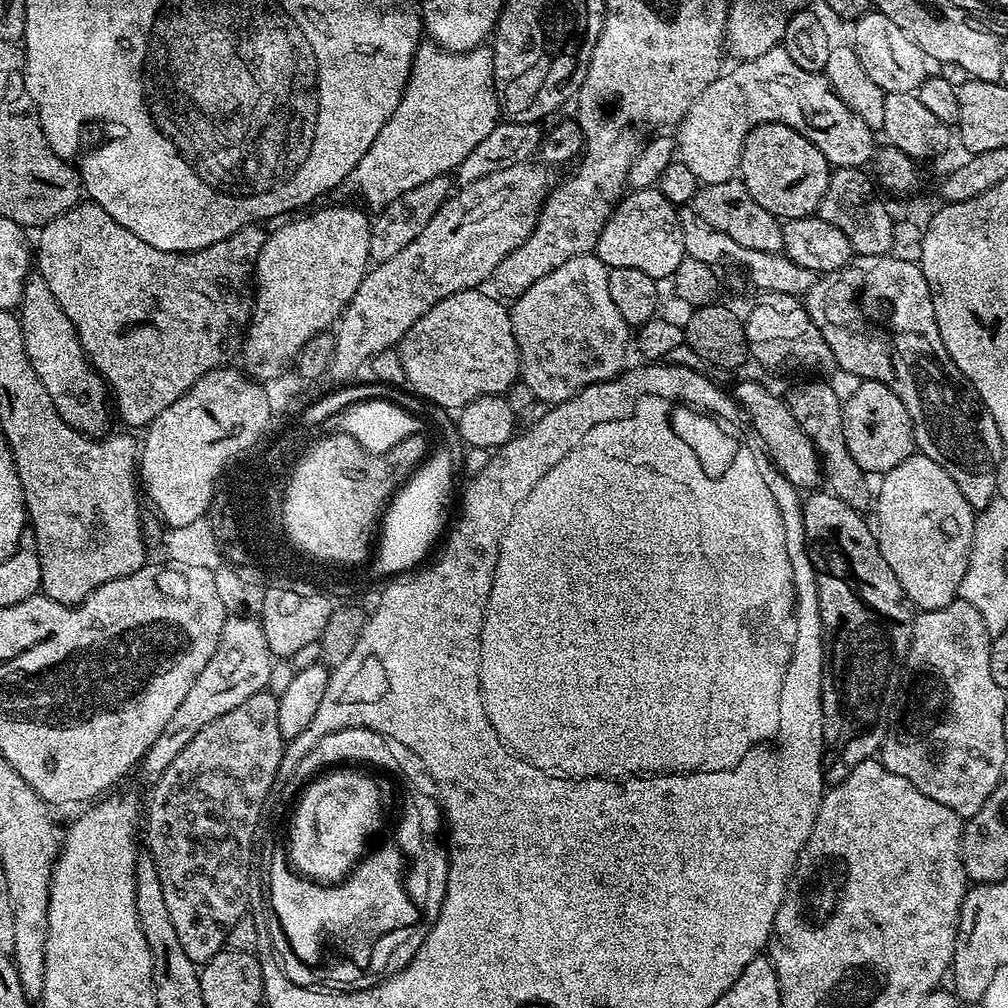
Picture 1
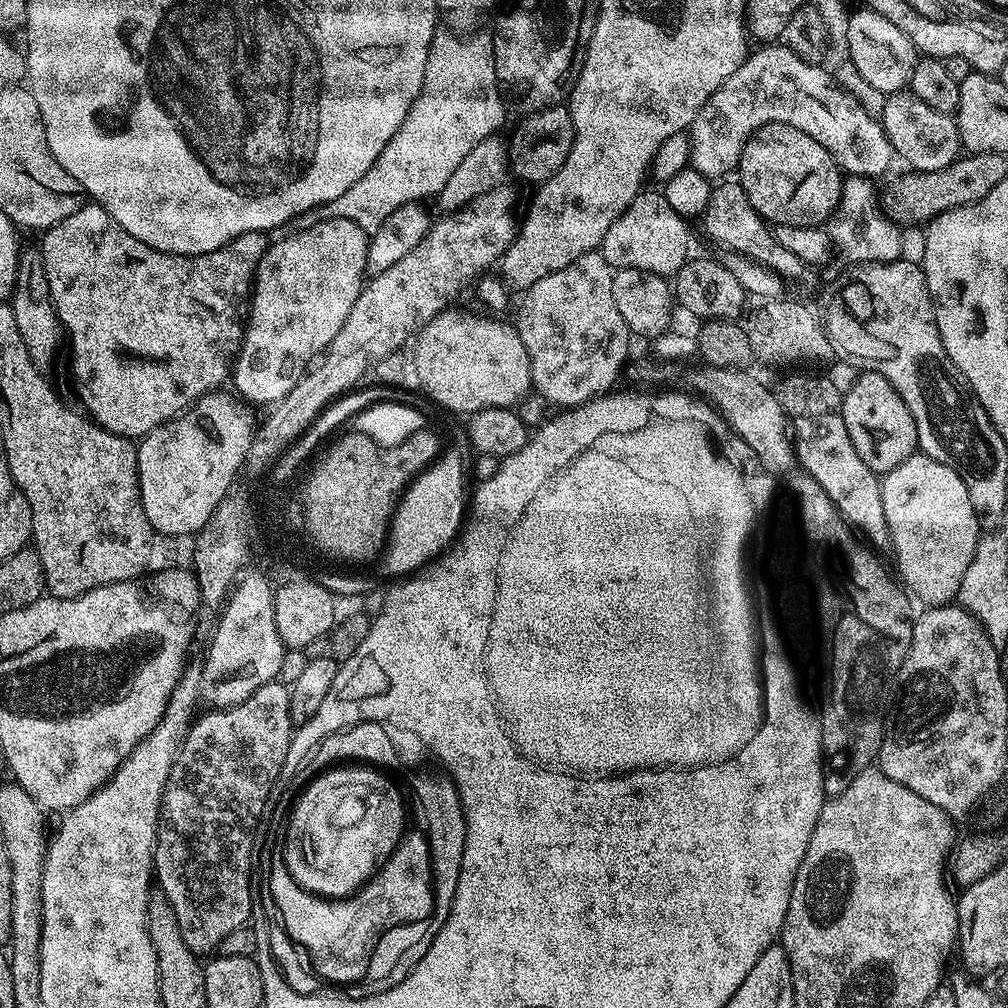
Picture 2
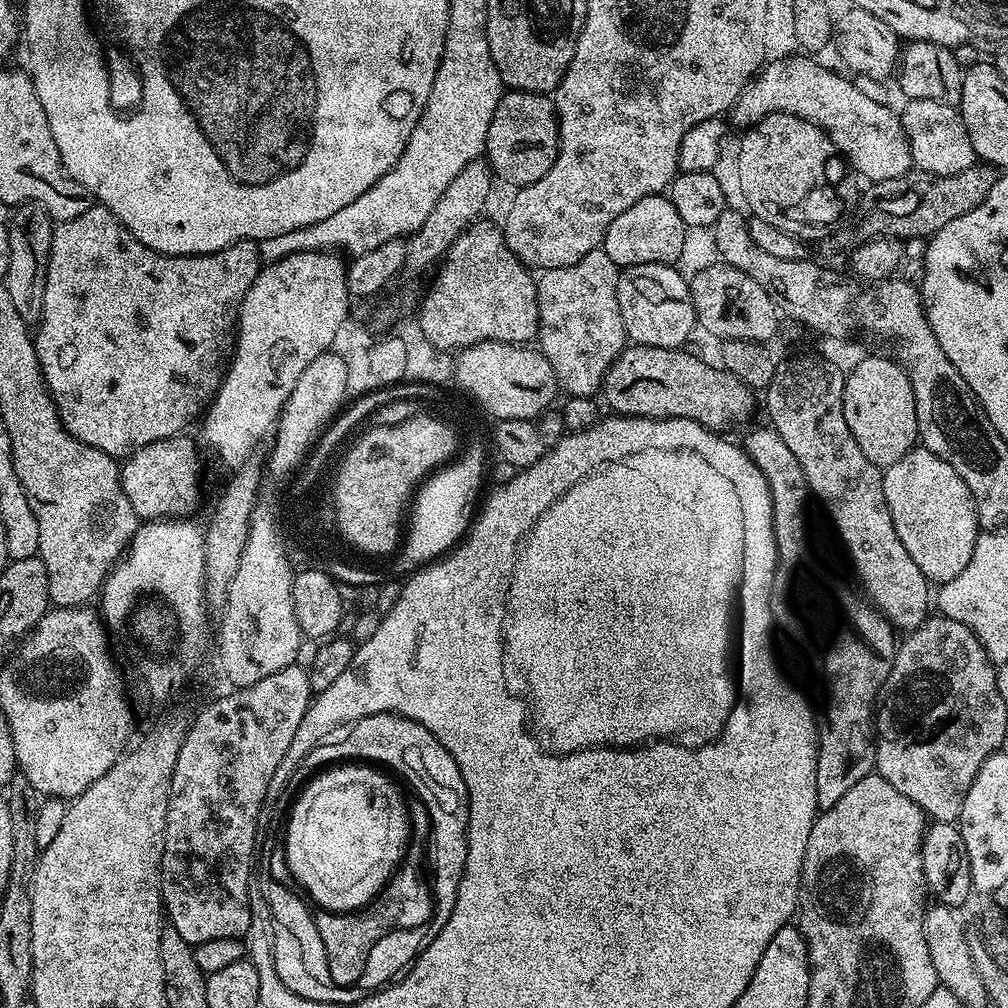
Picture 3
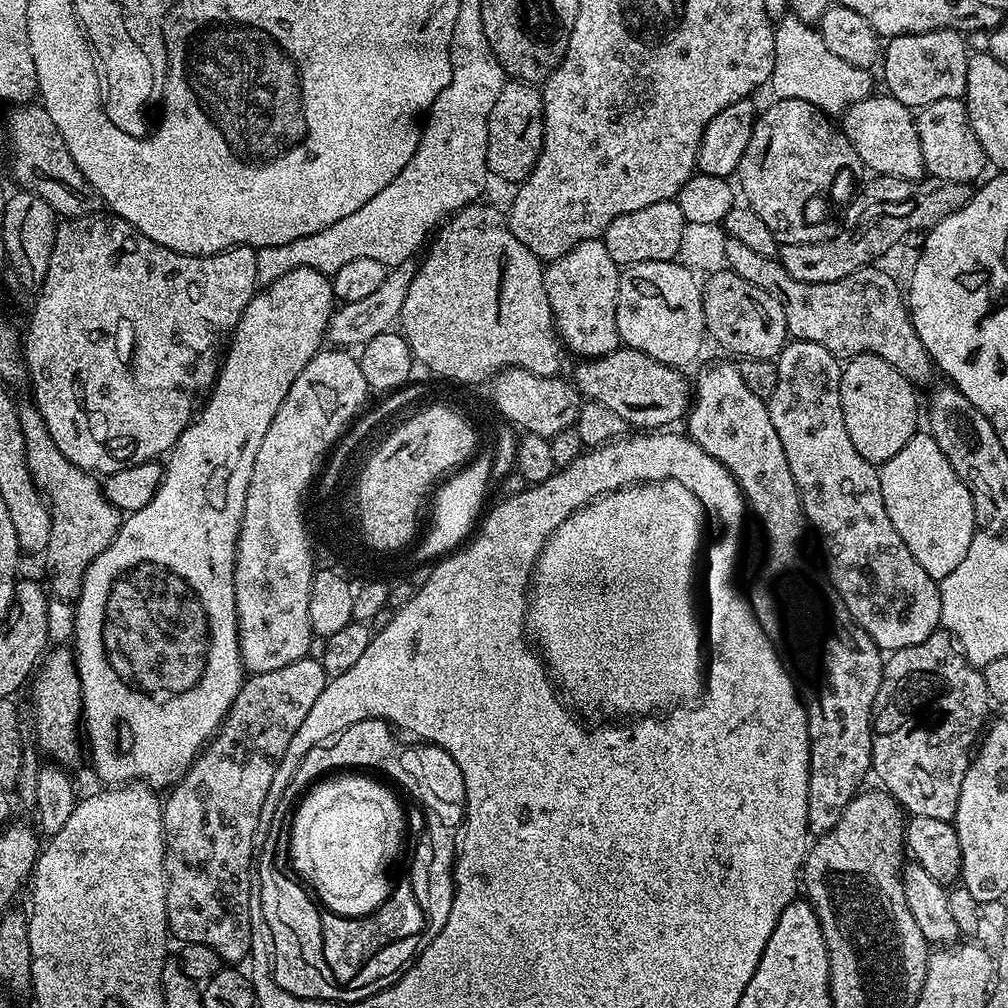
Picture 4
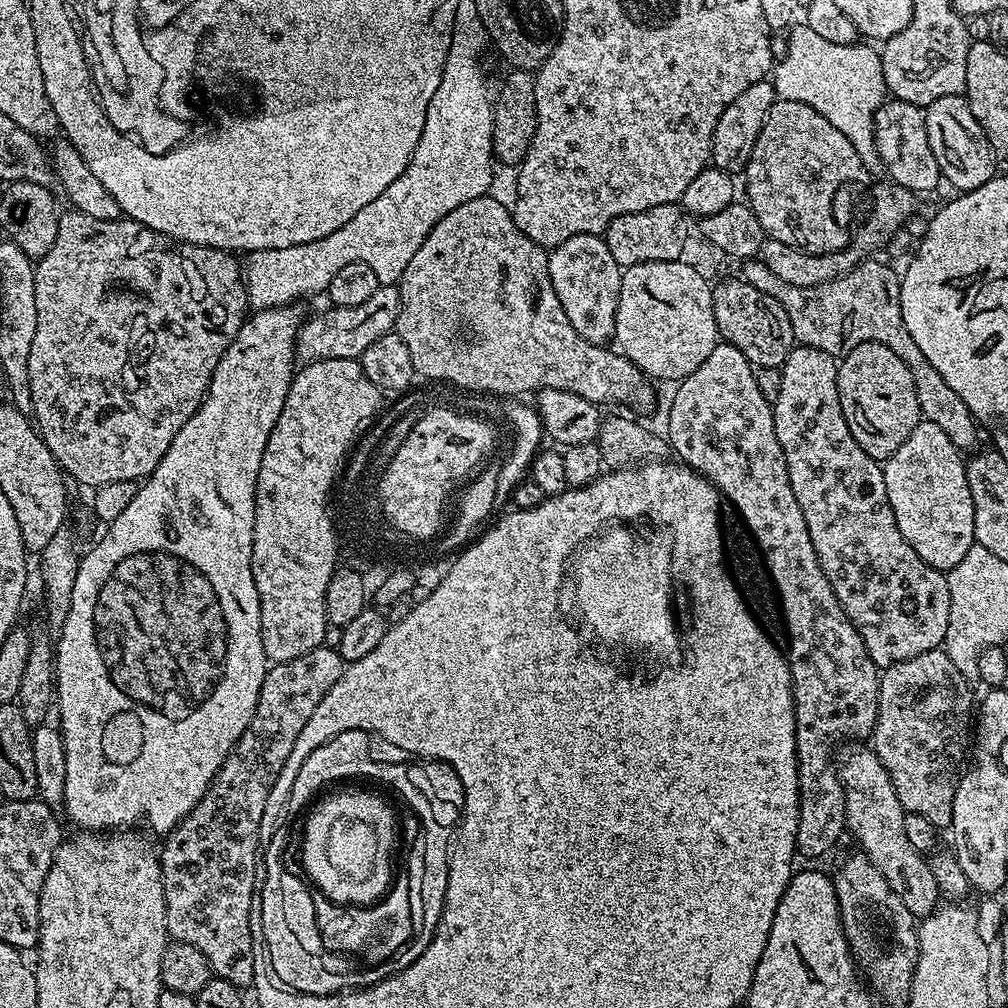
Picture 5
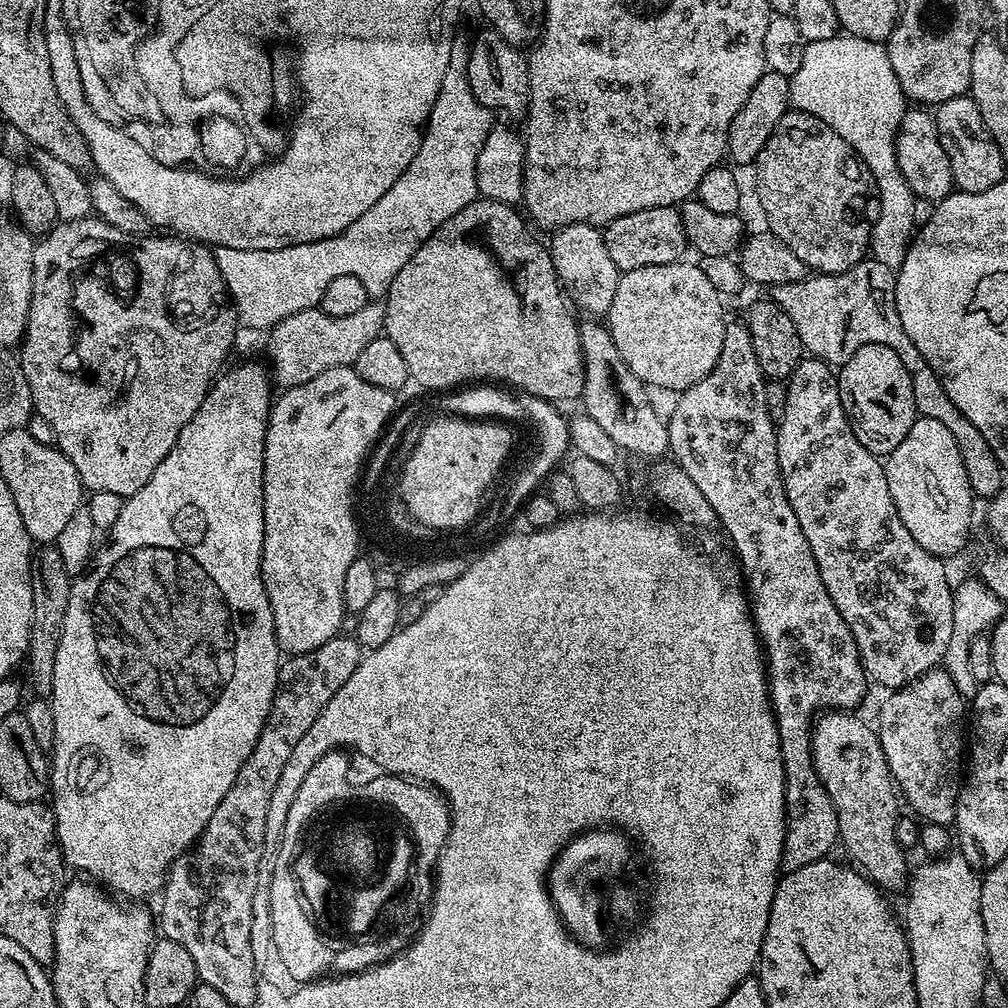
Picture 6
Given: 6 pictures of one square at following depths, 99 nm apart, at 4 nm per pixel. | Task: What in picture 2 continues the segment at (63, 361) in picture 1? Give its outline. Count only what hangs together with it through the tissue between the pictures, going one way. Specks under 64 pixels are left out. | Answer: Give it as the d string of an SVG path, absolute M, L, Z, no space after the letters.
M25 247L18 258L18 270L14 278L14 286L10 303L14 310L14 319L18 321L18 334L22 334L22 342L26 342L26 350L41 370L56 356L56 347L62 344L60 319L56 316L56 307L52 304L50 286L46 278L46 266L39 247Z

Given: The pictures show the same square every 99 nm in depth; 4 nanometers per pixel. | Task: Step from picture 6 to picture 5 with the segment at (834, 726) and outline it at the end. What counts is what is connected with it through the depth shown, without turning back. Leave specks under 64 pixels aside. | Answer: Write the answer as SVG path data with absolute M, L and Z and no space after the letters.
M856 746L848 757L838 764L840 781L846 798L846 828L860 843L859 851L890 882L890 890L902 898L902 902L917 918L929 916L941 903L942 897L934 873L925 853L914 850L910 838L906 838L906 815L902 802L890 782L886 766L868 746Z

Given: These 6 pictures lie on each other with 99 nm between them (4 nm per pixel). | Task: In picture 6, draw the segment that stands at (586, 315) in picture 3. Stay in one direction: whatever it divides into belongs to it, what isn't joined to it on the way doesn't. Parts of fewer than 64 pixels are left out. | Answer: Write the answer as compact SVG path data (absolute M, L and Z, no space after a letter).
M571 224L555 229L551 236L550 251L554 270L571 303L589 317L607 317L610 302L614 302L614 290L618 290L622 273L614 266L610 253L606 251L603 231L595 224Z

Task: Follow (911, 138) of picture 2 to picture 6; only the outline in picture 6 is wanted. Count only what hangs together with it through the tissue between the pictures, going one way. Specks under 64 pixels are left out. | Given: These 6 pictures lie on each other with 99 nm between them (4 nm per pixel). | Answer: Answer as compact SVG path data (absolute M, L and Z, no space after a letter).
M965 94L942 102L935 109L934 119L938 126L938 138L942 142L942 150L946 150L946 158L950 158L952 183L959 191L990 190L990 186L998 186L998 182L1006 179L1006 172L1004 172L1006 162L994 138L986 130L982 122L982 114L971 95Z

